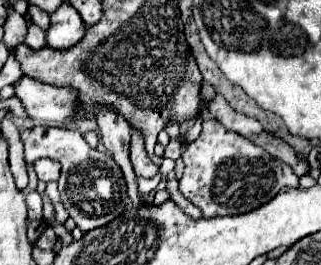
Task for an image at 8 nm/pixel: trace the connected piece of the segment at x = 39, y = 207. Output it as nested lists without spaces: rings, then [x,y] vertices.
[[[37,191],[30,192],[26,198],[29,220],[41,220],[43,218],[43,201]]]

